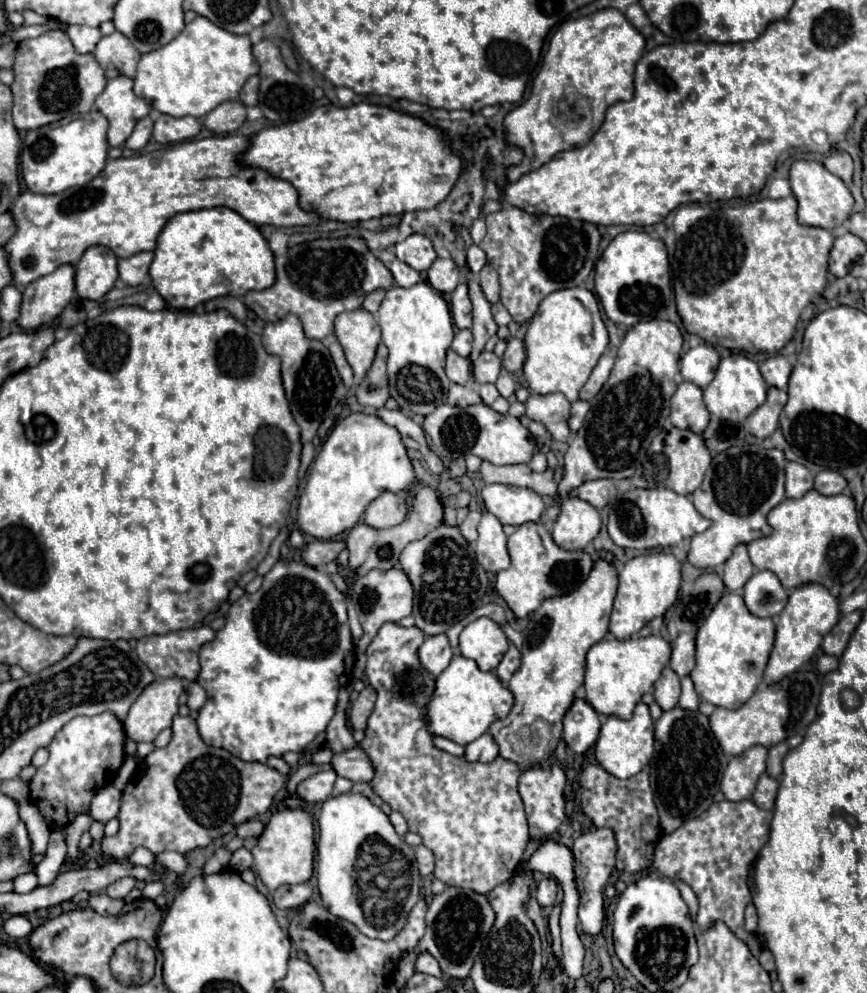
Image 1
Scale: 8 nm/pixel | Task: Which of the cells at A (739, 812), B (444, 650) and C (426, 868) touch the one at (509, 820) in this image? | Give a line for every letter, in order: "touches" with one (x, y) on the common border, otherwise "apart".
A: apart
B: touches (421, 663)
C: touches (433, 856)

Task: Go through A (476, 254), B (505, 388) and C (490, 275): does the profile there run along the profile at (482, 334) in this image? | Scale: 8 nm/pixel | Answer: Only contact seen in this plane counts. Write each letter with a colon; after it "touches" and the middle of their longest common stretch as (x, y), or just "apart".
A: touches (472, 272)
B: apart
C: touches (482, 291)

